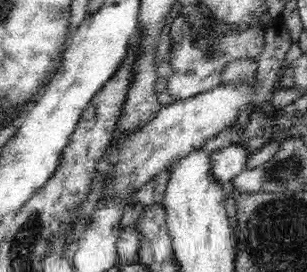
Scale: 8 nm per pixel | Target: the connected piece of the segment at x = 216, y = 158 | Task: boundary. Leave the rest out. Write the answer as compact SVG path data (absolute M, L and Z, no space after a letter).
M233 144L214 151L210 156L211 173L221 185L224 185L246 170L248 159L247 149L243 145Z

